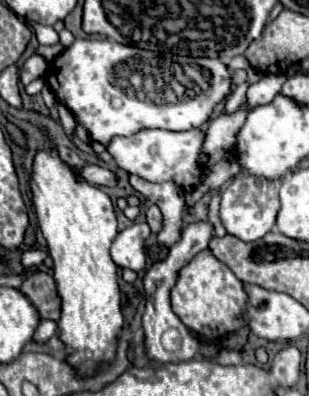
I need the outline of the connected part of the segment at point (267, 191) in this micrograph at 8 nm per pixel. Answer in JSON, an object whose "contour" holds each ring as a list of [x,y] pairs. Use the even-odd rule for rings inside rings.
{"contour":[[[237,174],[235,180],[231,180],[221,196],[221,224],[225,226],[227,234],[243,240],[253,242],[263,238],[269,230],[275,226],[275,218],[279,212],[279,194],[277,194],[277,182],[265,180],[263,176],[245,176]]]}

